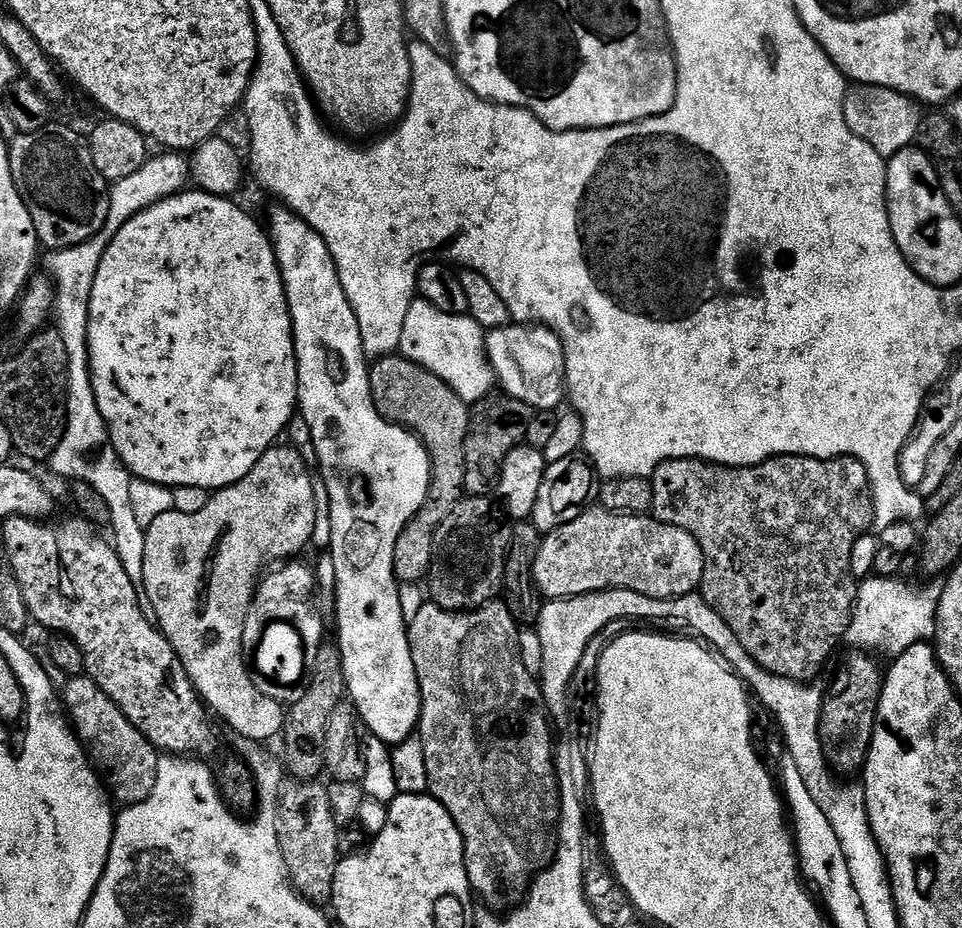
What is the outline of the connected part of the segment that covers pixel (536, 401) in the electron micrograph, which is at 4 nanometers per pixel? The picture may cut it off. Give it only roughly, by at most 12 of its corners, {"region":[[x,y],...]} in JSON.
{"region":[[513,322],[485,352],[507,395],[533,411],[565,399],[560,338]]}

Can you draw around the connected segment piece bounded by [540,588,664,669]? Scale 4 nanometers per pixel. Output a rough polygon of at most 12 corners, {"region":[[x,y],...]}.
{"region":[[625,588],[547,601],[543,668],[577,668],[615,620],[656,622],[664,600]]}

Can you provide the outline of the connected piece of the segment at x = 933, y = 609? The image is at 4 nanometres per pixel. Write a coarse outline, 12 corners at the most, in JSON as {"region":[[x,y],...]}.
{"region":[[859,585],[847,643],[895,658],[936,635],[941,585]]}

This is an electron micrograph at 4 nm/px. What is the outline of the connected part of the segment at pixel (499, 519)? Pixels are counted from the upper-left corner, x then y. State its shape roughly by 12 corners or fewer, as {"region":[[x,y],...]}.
{"region":[[465,495],[433,538],[431,603],[503,593],[512,524]]}

